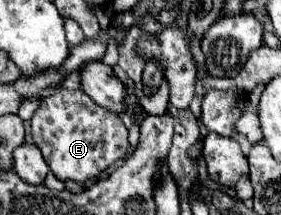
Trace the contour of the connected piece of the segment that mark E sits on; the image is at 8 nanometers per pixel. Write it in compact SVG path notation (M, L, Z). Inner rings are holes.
M58 89L52 97L42 99L42 107L32 117L32 139L40 147L46 163L50 165L52 173L64 181L72 179L84 183L88 179L96 179L104 169L122 161L128 155L128 131L116 113L108 113L104 107L98 107L84 91L68 91Z

